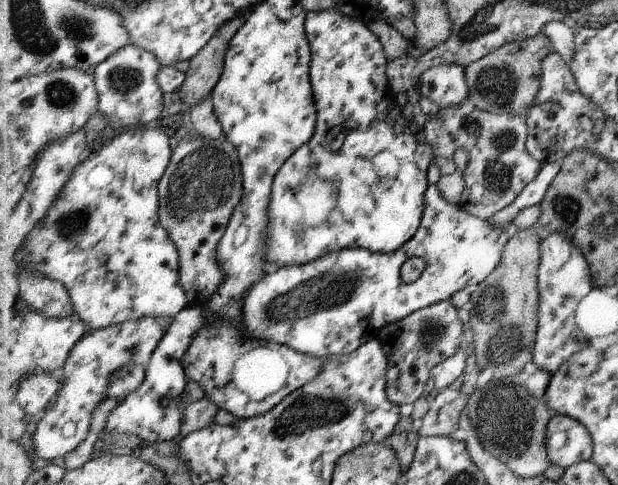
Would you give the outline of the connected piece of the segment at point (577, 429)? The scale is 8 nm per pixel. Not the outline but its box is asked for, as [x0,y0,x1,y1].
[548,414,592,465]

